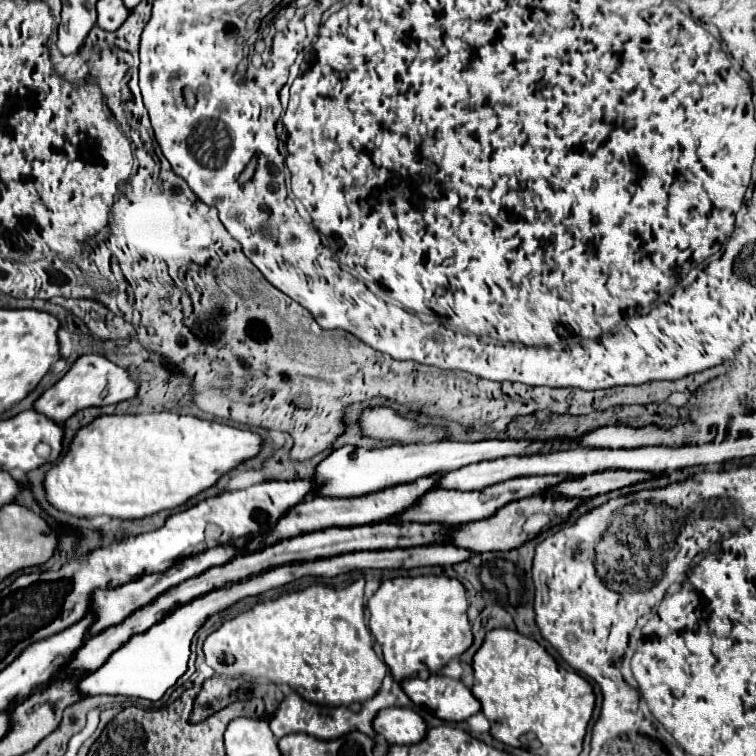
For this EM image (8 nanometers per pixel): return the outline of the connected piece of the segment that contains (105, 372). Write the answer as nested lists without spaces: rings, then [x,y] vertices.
[[[83,355],[79,357],[73,367],[67,371],[67,375],[49,387],[35,403],[35,409],[53,421],[67,421],[71,415],[85,407],[103,407],[103,405],[115,405],[127,399],[133,399],[137,395],[137,383],[129,377],[129,373],[109,361],[103,355]]]

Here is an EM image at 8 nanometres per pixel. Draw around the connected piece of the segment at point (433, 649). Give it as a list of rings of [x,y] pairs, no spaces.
[[[427,575],[427,577],[397,577],[381,583],[379,591],[367,601],[369,607],[369,629],[375,637],[375,641],[383,649],[383,659],[397,683],[403,679],[417,675],[419,671],[429,671],[437,673],[441,667],[445,667],[451,659],[459,657],[469,649],[473,643],[471,635],[471,625],[467,619],[467,597],[465,597],[465,587],[451,577],[437,577],[437,575]]]

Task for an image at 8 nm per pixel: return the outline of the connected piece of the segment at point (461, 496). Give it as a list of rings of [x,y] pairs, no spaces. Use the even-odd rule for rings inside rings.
[[[543,475],[543,477],[517,477],[509,479],[497,485],[489,485],[483,491],[453,491],[453,489],[435,489],[429,493],[429,497],[423,497],[417,503],[417,509],[409,509],[409,513],[403,513],[397,517],[397,521],[445,521],[445,525],[463,525],[471,521],[481,521],[485,517],[495,515],[501,507],[505,507],[511,501],[519,501],[531,495],[543,495],[555,485],[567,481],[569,475]],[[459,513],[489,513],[489,515],[459,515]]]

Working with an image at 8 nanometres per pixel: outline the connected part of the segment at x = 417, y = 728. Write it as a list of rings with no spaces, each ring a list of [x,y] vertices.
[[[393,707],[383,709],[375,721],[373,727],[379,737],[383,737],[387,743],[393,745],[413,745],[425,739],[427,725],[419,713],[405,707]]]

